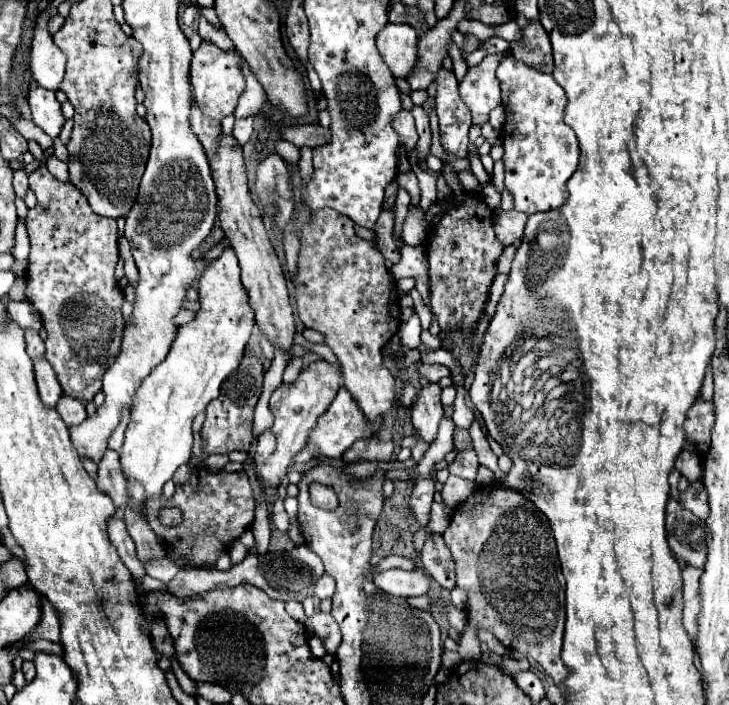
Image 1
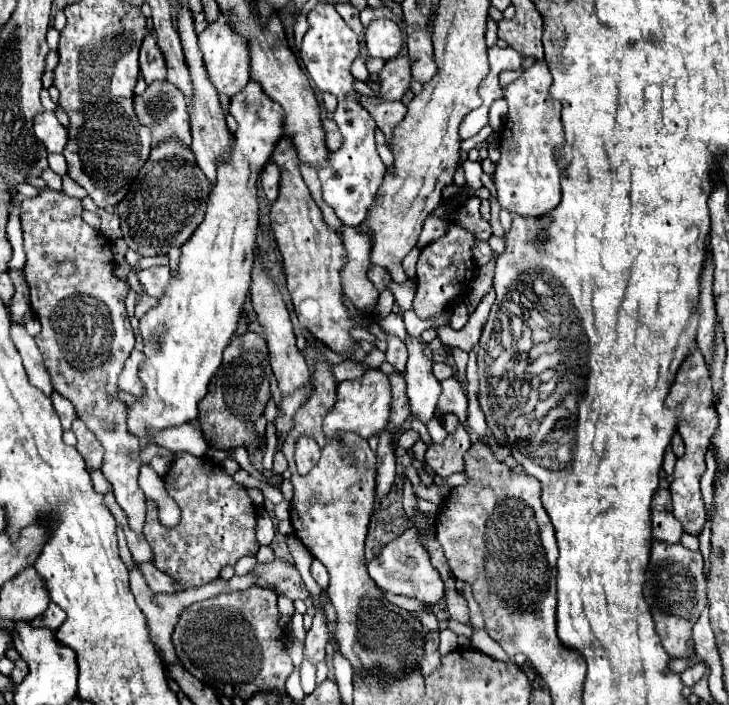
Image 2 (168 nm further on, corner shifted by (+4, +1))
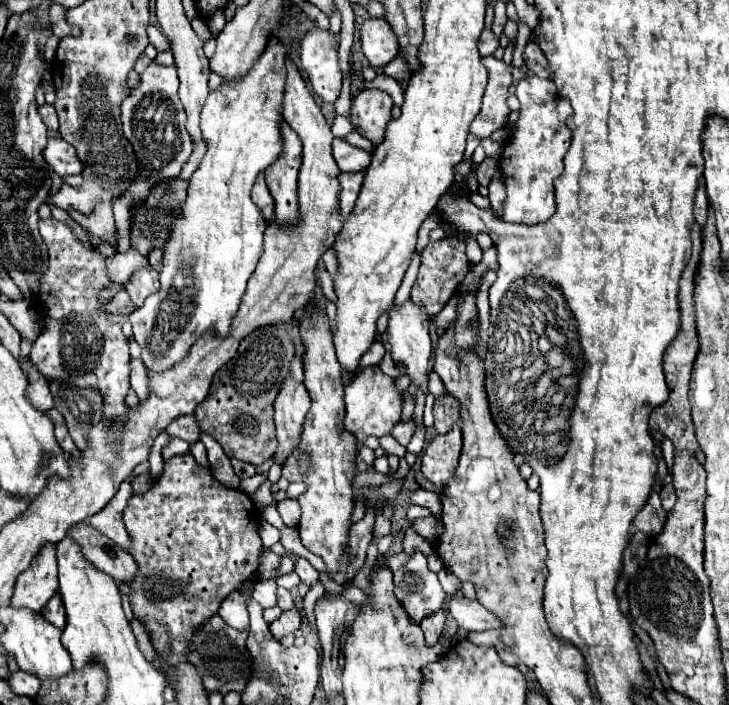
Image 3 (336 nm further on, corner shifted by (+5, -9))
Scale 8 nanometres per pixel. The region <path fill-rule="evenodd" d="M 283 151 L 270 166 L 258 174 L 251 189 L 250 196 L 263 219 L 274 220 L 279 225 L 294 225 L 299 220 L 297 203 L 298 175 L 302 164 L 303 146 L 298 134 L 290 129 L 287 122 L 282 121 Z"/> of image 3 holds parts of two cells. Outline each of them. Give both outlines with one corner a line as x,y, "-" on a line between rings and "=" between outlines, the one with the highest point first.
282,121
283,151
263,171
265,182
275,204
274,221
294,225
299,220
297,203
298,175
302,164
303,146
298,134
=
259,173
251,189
250,196
257,209
261,211
263,219
273,220
275,217
275,204
265,182
264,173

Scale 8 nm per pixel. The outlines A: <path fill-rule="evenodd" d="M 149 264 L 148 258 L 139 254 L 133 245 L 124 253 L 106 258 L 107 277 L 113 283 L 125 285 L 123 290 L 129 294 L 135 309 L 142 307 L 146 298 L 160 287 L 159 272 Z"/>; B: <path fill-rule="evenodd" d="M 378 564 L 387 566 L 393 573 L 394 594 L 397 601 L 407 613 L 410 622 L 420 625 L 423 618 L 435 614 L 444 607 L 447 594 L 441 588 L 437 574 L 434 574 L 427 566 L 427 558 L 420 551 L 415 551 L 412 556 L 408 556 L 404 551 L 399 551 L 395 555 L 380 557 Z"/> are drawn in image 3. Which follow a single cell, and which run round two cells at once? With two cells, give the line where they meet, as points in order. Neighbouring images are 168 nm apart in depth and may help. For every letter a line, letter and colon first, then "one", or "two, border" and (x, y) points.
A: two, border (148, 265), (135, 269), (123, 283)
B: one

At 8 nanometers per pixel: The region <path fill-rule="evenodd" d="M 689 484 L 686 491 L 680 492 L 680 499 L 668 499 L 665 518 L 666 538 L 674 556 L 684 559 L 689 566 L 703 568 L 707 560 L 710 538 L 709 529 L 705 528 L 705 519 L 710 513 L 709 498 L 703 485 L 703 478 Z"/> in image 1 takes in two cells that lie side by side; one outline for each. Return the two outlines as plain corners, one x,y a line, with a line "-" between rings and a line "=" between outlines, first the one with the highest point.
703,478
689,484
690,486
686,491
680,492
680,499
677,501
698,519
705,520
709,517
710,506
708,493
703,485
=
670,497
666,504
665,529
674,556
684,559
689,566
705,567
710,538
705,520
698,519

